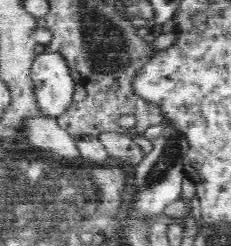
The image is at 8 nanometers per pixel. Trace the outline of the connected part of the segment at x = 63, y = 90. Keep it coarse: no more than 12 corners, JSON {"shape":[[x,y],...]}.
{"shape":[[44,49],[31,79],[39,110],[57,119],[78,81],[66,57]]}

